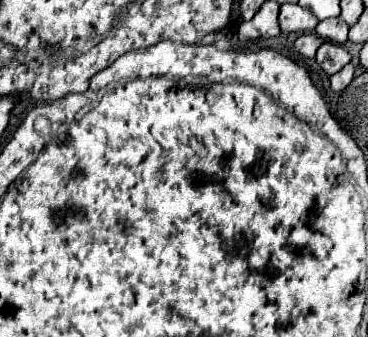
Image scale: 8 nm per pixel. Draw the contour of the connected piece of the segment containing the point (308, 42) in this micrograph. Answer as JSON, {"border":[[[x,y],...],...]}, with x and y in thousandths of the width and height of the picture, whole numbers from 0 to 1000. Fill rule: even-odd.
{"border":[[[818,101],[802,125],[796,125],[796,136],[802,136],[802,148],[818,160],[818,166],[829,166],[829,172],[856,172],[856,154],[861,154],[861,142],[878,131],[878,119],[861,107],[861,101]]]}

